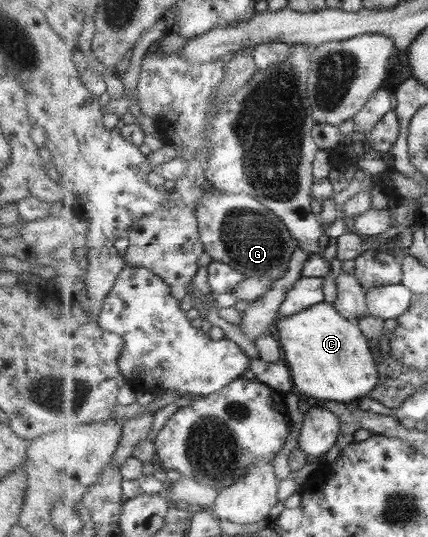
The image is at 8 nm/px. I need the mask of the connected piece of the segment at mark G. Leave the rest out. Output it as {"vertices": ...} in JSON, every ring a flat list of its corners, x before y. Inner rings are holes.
{"vertices":[[214,189,207,191,197,209,199,234,205,252,212,261,234,266,245,278,281,278,290,268,290,262,299,240,291,234,286,223,259,199,247,194,231,194]]}

